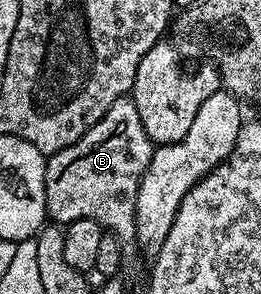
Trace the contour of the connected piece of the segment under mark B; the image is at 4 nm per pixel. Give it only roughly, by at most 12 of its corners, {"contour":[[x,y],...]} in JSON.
{"contour":[[118,99],[45,169],[47,219],[135,243],[153,144]]}

